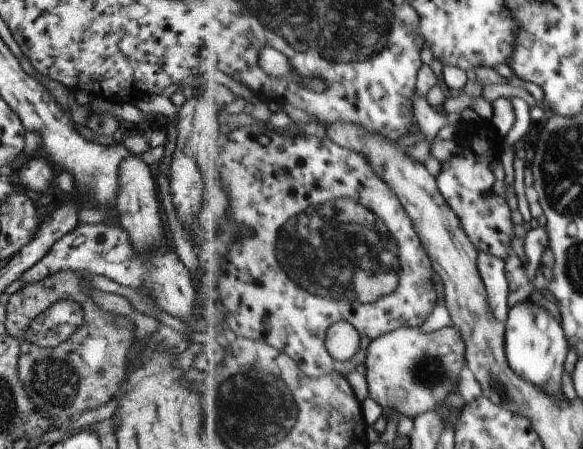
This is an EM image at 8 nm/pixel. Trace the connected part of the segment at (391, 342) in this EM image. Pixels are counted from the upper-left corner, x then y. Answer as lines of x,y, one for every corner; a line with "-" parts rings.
400,327
373,340
367,354
367,381
369,396
382,406
383,410
396,409
400,414
416,418
427,412
436,411
449,398
459,380
466,374
467,342
463,334
454,328
444,327
439,332
426,332
422,327

